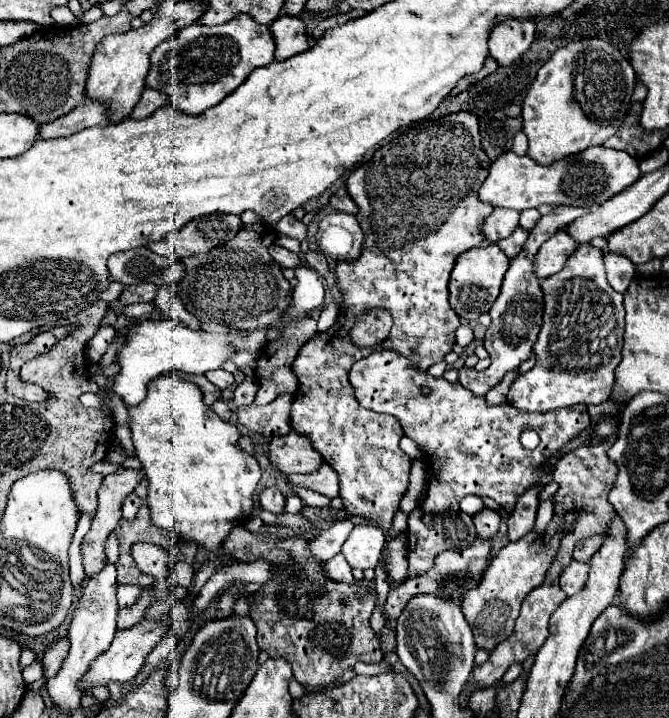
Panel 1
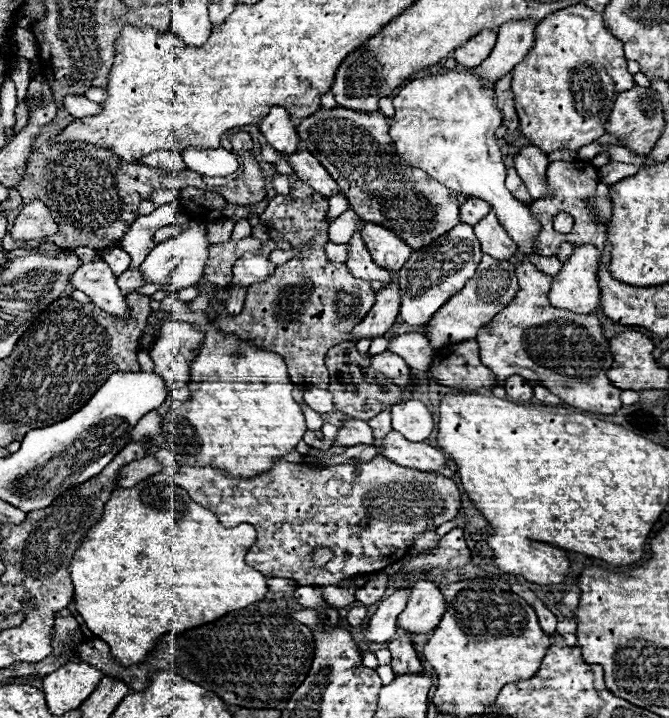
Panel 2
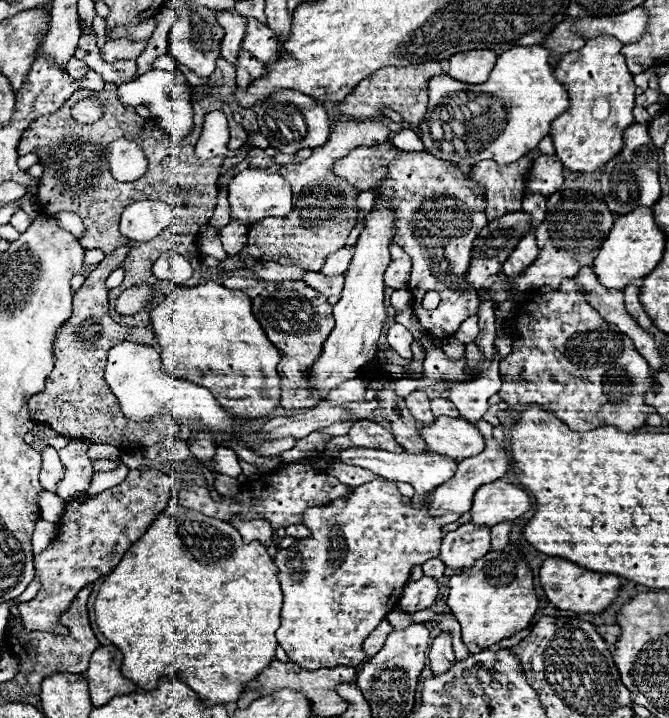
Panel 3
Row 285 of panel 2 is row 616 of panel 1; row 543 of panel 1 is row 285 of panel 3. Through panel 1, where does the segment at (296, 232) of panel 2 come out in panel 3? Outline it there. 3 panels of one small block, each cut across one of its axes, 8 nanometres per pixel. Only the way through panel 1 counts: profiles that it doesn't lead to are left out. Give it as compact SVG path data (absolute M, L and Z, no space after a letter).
M232 276L224 280L224 286L232 290L242 290L244 294L250 296L252 300L252 310L256 320L262 324L266 330L268 338L272 344L280 350L282 360L278 364L278 372L284 382L284 392L292 394L280 394L280 406L286 410L296 410L296 408L312 408L320 402L318 396L310 394L306 372L320 356L324 340L334 328L334 316L332 316L332 306L328 304L326 296L320 294L318 290L310 288L304 282L266 282L266 280L254 280L254 278L240 278Z

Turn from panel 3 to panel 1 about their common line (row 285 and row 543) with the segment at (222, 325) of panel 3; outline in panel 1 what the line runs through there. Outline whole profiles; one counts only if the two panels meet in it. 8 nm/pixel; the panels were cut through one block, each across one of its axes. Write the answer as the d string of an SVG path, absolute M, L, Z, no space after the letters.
M160 376L154 382L148 382L148 396L136 404L128 406L128 426L132 430L132 442L136 456L142 462L142 470L148 478L148 506L152 524L170 530L174 536L192 538L202 548L216 550L220 548L222 540L228 532L248 516L258 516L264 523L290 528L296 534L310 534L318 536L322 530L314 526L310 520L302 518L300 514L275 515L262 508L254 506L254 490L260 480L260 466L252 454L240 450L240 430L234 424L228 424L218 418L218 414L204 404L202 390L192 382L182 382L176 376Z

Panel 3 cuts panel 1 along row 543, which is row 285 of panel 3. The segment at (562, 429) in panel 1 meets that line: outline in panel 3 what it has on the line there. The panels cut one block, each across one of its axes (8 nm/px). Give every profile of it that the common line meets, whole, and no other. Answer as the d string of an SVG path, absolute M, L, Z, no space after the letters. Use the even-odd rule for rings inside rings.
M400 152L390 164L388 176L374 188L376 200L392 204L398 228L394 242L406 250L412 258L412 274L408 288L414 296L414 314L426 328L428 336L450 338L460 324L478 312L478 292L472 290L464 274L472 260L472 244L486 220L486 196L480 184L474 184L468 174L460 172L454 164L432 156L430 152ZM432 242L444 242L434 246ZM426 290L436 290L442 298L436 310L422 308L422 296Z

